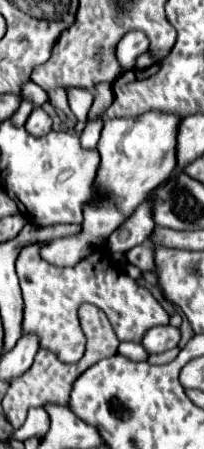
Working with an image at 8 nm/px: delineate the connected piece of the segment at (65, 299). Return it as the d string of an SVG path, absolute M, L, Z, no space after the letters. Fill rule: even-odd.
M39 243L27 245L17 257L17 275L25 303L23 331L37 333L41 347L53 351L63 363L77 363L85 353L85 337L77 319L77 309L83 303L99 307L121 341L139 343L147 329L167 325L169 315L165 309L145 287L139 287L129 275L111 267L107 253L95 251L75 267L53 267L41 259L39 247Z

